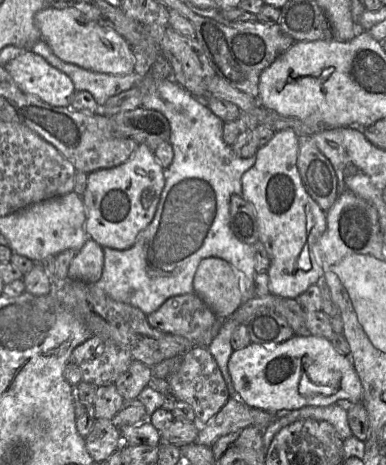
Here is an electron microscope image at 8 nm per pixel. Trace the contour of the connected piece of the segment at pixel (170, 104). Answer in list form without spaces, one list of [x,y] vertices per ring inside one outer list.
[[[165,79],[165,80],[155,80],[155,84],[143,97],[141,107],[149,110],[157,110],[161,112],[169,121],[170,124],[170,139],[169,143],[173,147],[174,157],[171,165],[165,170],[165,185],[161,193],[161,197],[158,203],[158,207],[155,213],[155,216],[151,223],[143,229],[137,236],[134,245],[125,250],[116,250],[109,247],[103,247],[104,253],[104,267],[101,278],[94,283],[97,287],[101,288],[111,299],[129,304],[133,307],[140,309],[145,315],[148,315],[155,310],[157,310],[167,299],[184,295],[194,292],[193,288],[193,279],[195,272],[199,263],[208,257],[217,257],[226,260],[230,263],[235,269],[237,269],[240,279],[240,290],[242,295],[242,303],[253,299],[256,297],[253,290],[253,282],[254,277],[257,274],[255,270],[255,252],[253,245],[244,243],[240,241],[233,233],[230,227],[230,216],[229,216],[229,208],[230,208],[230,198],[233,194],[242,195],[242,175],[250,169],[256,161],[255,155],[248,158],[240,158],[238,157],[232,150],[232,147],[227,145],[223,140],[223,125],[224,121],[222,121],[219,117],[217,117],[211,109],[205,104],[204,101],[200,101],[199,99],[192,96],[188,91],[182,88],[175,80]]]

